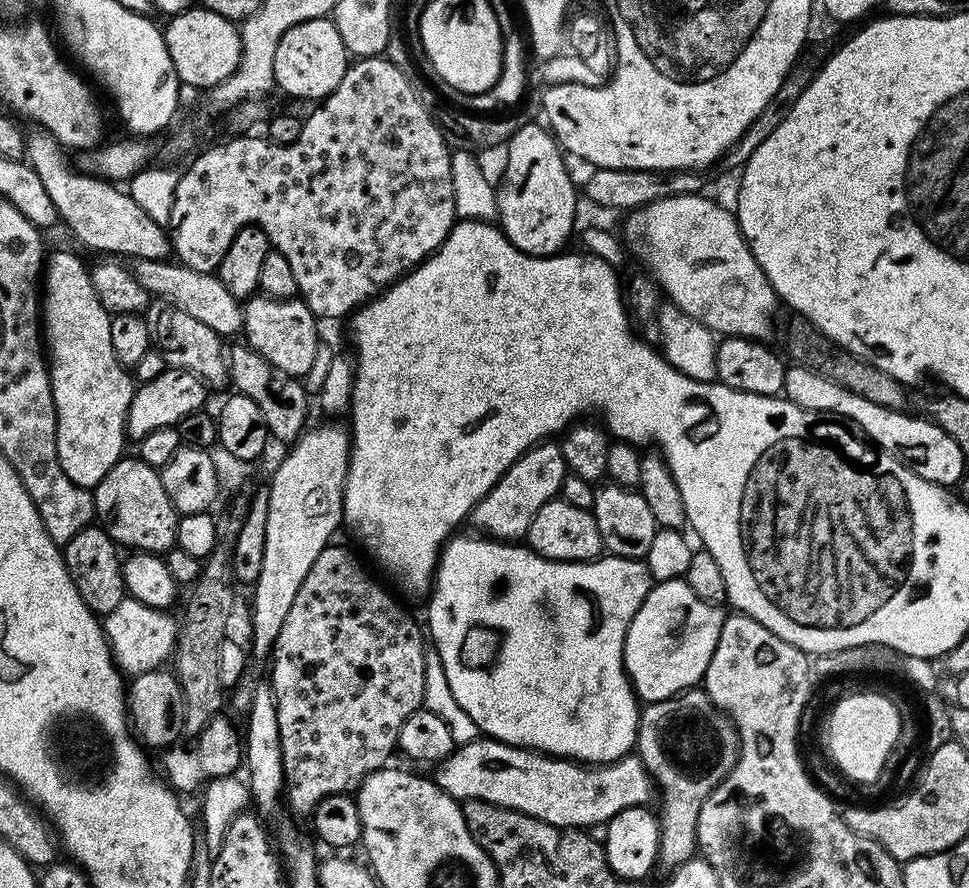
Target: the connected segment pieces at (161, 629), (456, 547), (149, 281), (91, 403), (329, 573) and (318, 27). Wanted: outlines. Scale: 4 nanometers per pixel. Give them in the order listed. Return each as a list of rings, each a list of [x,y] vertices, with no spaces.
[[[126,598],[118,602],[118,606],[108,616],[103,617],[102,627],[108,638],[112,650],[112,659],[116,661],[117,668],[124,674],[139,674],[149,672],[152,668],[161,667],[164,659],[173,655],[178,637],[178,620],[172,617],[171,611],[163,608],[151,608],[142,602]]]
[[[480,534],[460,535],[453,535],[449,539],[441,551],[440,559],[436,561],[434,583],[427,597],[428,628],[426,624],[431,647],[432,644],[436,647],[433,648],[434,655],[446,670],[446,682],[450,682],[450,694],[454,694],[458,706],[466,710],[470,718],[474,718],[477,729],[485,737],[501,740],[502,743],[512,744],[516,748],[531,748],[549,756],[559,756],[593,766],[613,764],[629,755],[636,747],[636,731],[640,725],[642,708],[632,682],[628,679],[628,671],[624,668],[624,639],[634,614],[638,614],[642,602],[654,588],[647,563],[644,560],[631,560],[611,554],[583,562],[548,560],[520,542],[494,540]]]
[[[133,259],[130,264],[134,278],[142,282],[149,297],[168,300],[176,307],[180,307],[195,320],[210,326],[221,338],[227,338],[241,331],[244,326],[244,310],[241,301],[226,290],[219,275],[212,272],[190,270],[186,265],[173,262],[171,259],[151,260]]]
[[[52,252],[47,253],[44,261],[44,270],[42,273],[42,336],[46,341],[46,363],[48,366],[48,377],[52,383],[52,397],[54,398],[54,410],[56,411],[56,445],[58,446],[58,462],[62,466],[62,470],[66,474],[66,478],[70,478],[70,482],[74,482],[78,486],[89,490],[95,489],[98,482],[102,482],[102,478],[106,478],[106,474],[110,474],[110,470],[125,455],[124,440],[126,441],[126,429],[128,426],[128,411],[130,410],[130,402],[132,396],[137,390],[134,383],[134,376],[131,371],[126,370],[125,365],[118,362],[118,358],[114,354],[114,345],[110,342],[110,322],[112,316],[102,306],[102,302],[98,302],[98,294],[94,294],[94,282],[89,265],[83,264],[78,257],[72,252]]]
[[[329,546],[314,558],[314,566],[310,566],[310,574],[302,586],[298,586],[298,594],[294,597],[294,606],[290,606],[290,614],[286,614],[286,622],[282,622],[282,630],[278,630],[278,638],[272,644],[270,661],[272,660],[272,674],[270,681],[274,698],[276,699],[278,730],[281,736],[282,762],[284,763],[284,786],[286,789],[286,804],[289,804],[298,815],[304,818],[311,817],[312,811],[318,806],[318,802],[326,796],[343,796],[355,793],[361,782],[371,772],[385,767],[388,760],[398,748],[402,722],[410,718],[410,714],[421,711],[424,704],[424,658],[426,655],[426,640],[422,635],[422,628],[416,625],[416,620],[383,588],[375,584],[368,577],[366,569],[360,565],[360,560],[348,548],[336,548]]]
[[[331,19],[302,22],[286,30],[282,42],[278,42],[278,50],[274,50],[275,87],[296,100],[320,102],[342,82],[349,63],[350,53]]]

